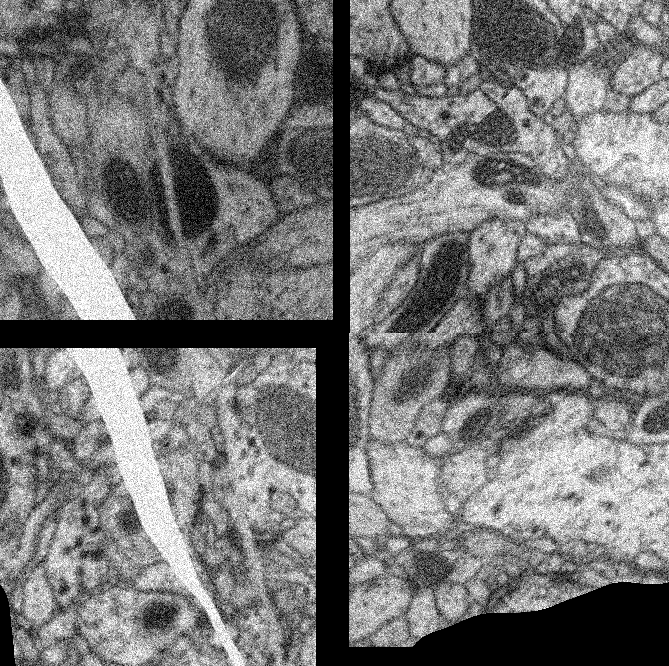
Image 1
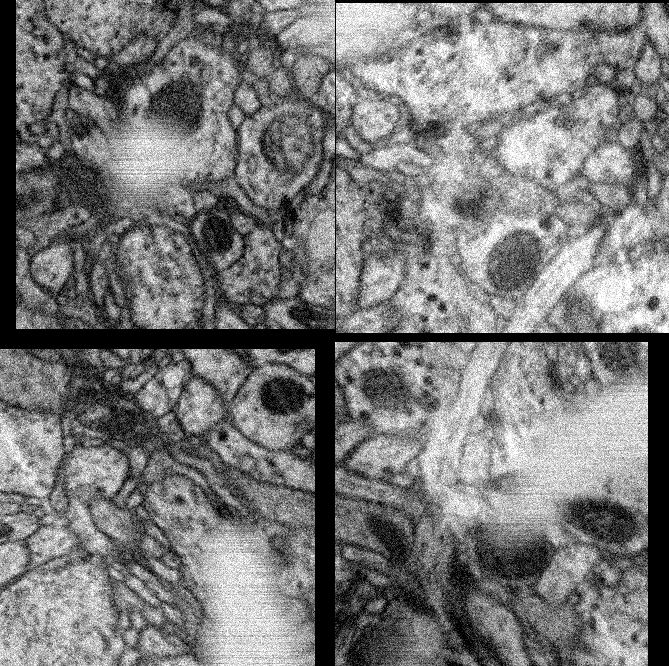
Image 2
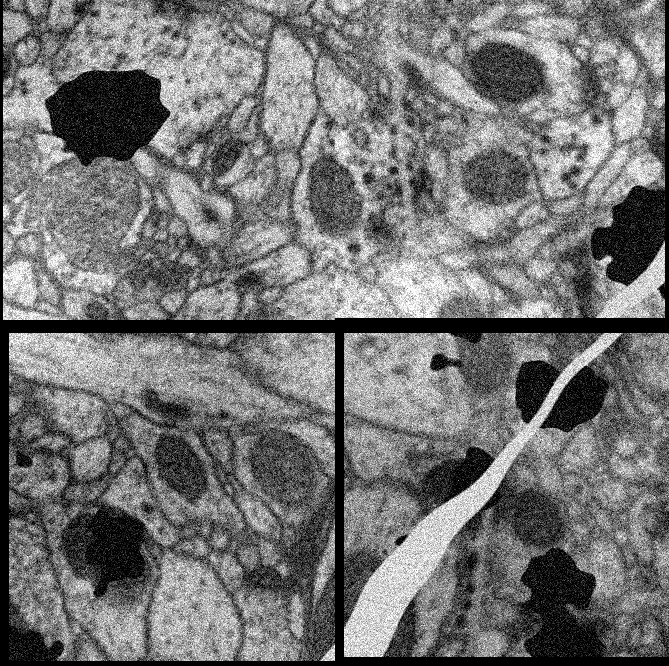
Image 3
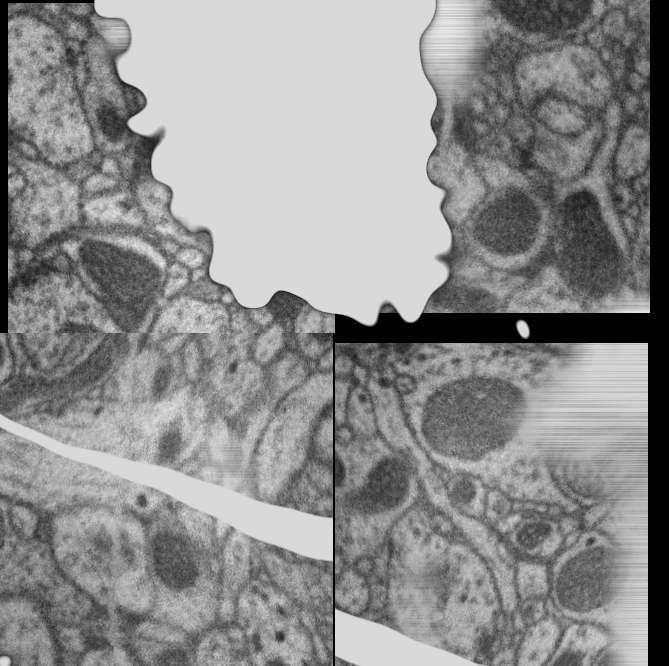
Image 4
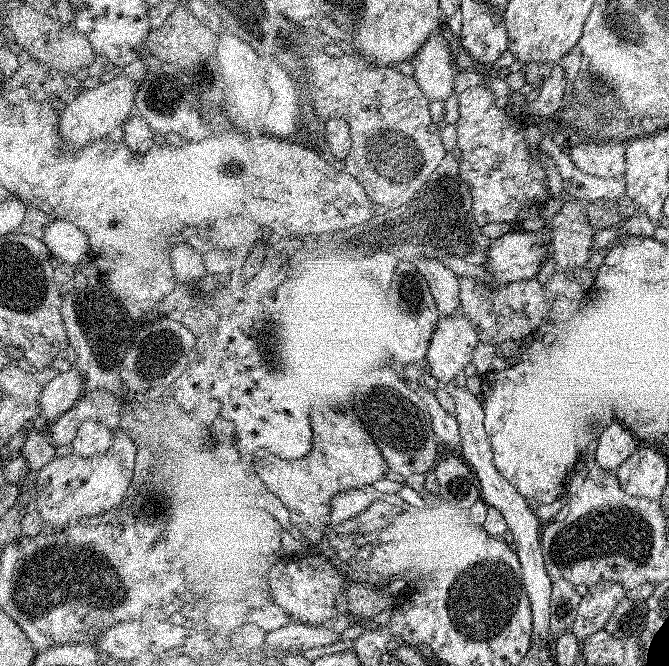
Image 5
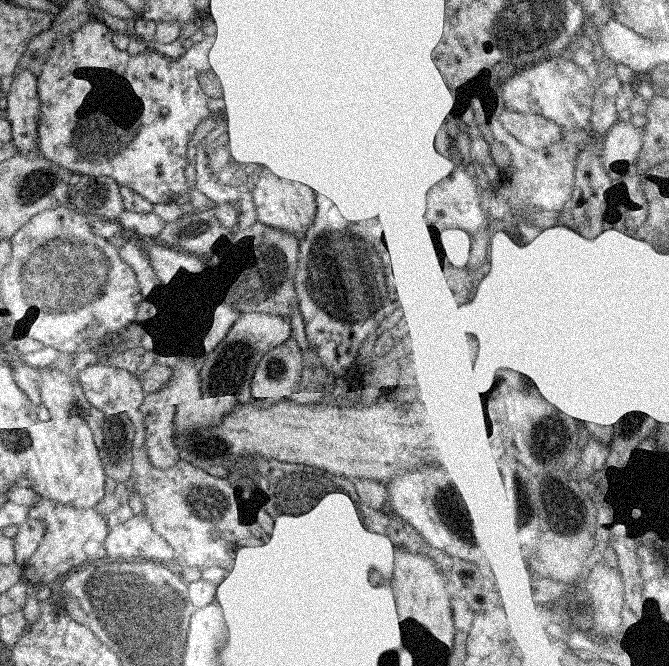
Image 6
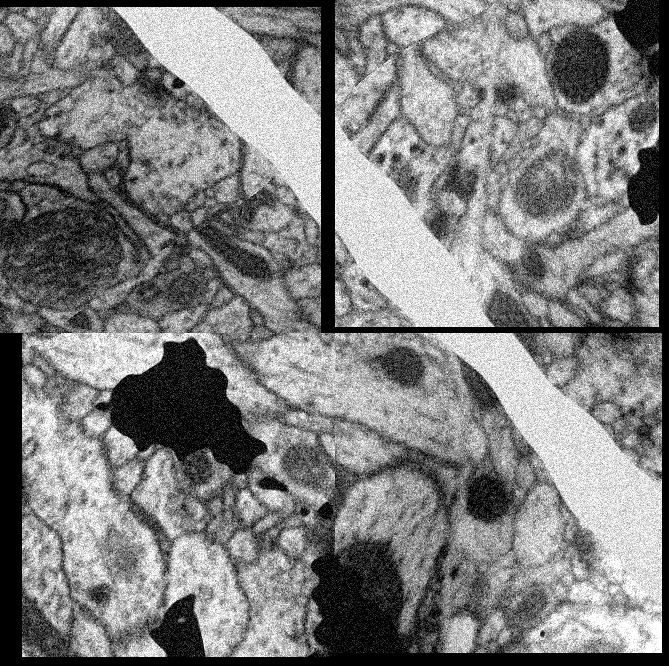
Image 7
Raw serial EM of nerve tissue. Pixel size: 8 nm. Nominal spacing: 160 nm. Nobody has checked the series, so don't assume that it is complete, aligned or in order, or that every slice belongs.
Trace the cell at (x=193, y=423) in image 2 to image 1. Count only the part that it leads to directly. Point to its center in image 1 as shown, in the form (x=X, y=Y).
(x=443, y=274)

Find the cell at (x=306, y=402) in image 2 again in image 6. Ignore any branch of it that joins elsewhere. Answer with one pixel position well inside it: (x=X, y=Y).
(x=276, y=381)

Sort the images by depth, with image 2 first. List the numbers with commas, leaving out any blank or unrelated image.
2, 5, 4, 6, 1, 3, 7

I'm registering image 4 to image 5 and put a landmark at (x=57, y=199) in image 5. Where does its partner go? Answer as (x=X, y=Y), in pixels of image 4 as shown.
(x=287, y=386)

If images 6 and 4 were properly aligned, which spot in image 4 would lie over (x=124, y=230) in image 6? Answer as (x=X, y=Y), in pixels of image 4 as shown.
(x=489, y=525)

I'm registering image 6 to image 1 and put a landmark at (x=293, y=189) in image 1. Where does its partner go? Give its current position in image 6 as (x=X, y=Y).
(x=352, y=484)

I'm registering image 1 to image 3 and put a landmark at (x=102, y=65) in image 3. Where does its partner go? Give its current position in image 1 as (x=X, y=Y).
(x=649, y=472)

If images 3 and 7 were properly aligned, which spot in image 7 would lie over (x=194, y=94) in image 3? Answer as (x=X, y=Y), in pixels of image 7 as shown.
(x=174, y=163)

